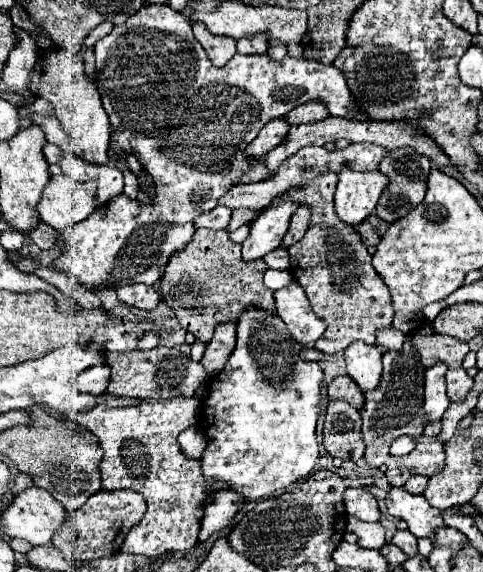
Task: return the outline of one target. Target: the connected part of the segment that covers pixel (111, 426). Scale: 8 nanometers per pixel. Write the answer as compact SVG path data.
M170 398L170 400L144 400L132 408L110 408L106 404L98 404L92 410L68 414L54 412L44 408L54 418L70 418L76 424L88 428L94 436L98 436L100 446L104 450L104 458L100 464L102 486L106 490L130 488L138 492L146 500L146 516L130 528L122 552L144 554L144 556L160 556L172 550L190 550L198 544L200 504L206 498L206 492L220 490L220 480L204 480L200 470L200 460L188 460L178 448L178 434L192 424L196 424L198 408L202 402L192 398Z

